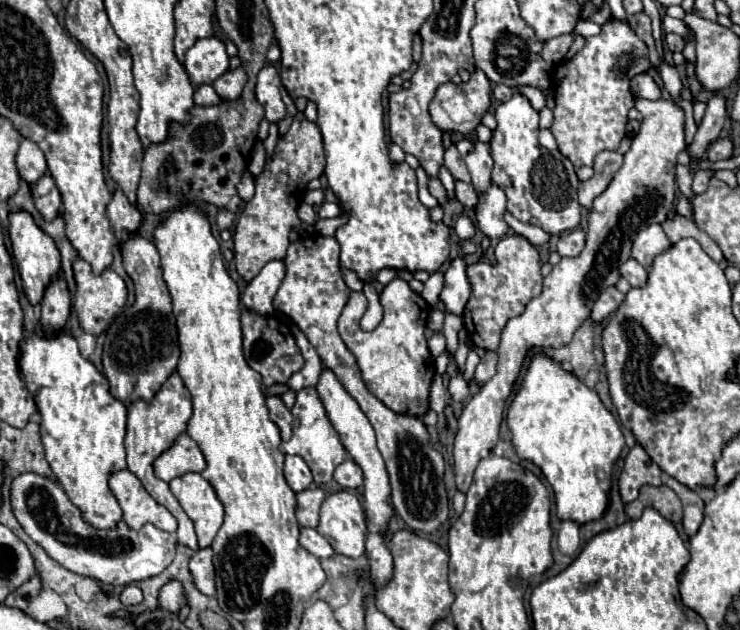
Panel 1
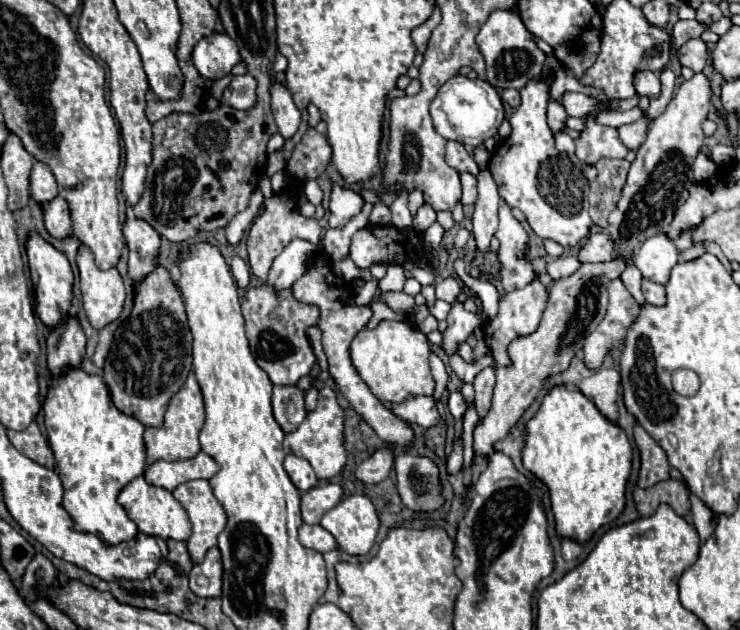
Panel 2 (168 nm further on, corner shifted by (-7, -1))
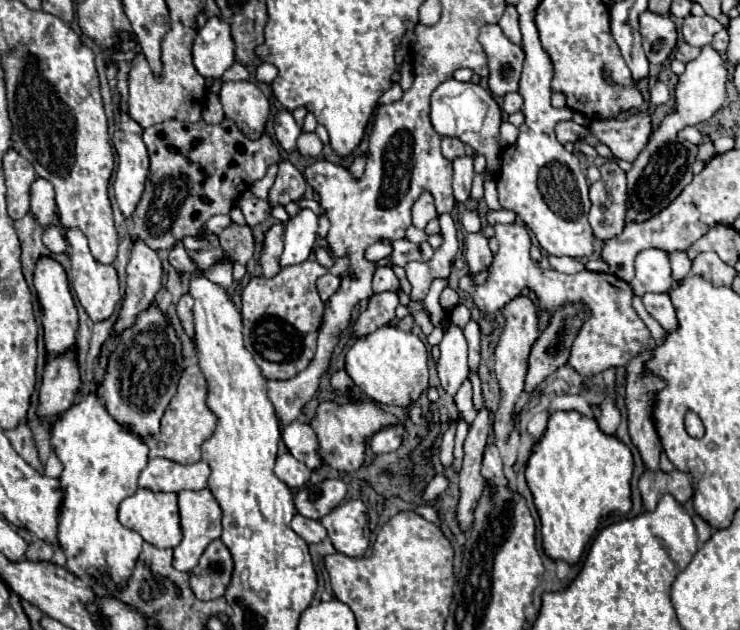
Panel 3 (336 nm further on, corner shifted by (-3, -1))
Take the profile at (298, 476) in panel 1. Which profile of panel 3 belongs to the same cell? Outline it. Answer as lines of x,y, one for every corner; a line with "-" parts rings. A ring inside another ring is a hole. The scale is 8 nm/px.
290,452
278,456
276,466
274,466
274,474
290,488
300,488
310,478
310,470
306,468
306,464
298,462

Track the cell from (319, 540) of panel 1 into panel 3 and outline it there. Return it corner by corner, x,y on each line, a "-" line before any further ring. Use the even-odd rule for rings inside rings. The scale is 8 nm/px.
296,514
294,518
292,518
292,524
290,524
290,528
300,536
300,538
304,538
308,544
316,544
316,542
322,542
322,540
326,540
326,528
318,522
318,520
310,520
310,518
304,518
304,516
300,516
300,514

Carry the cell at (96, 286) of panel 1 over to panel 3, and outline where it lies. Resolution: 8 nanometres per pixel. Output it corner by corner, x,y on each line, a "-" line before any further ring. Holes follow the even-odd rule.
68,228
68,230
66,230
66,240
68,240
68,244
72,246
70,260
72,260
76,296
78,296
80,304
84,306
84,310
88,312
88,316
90,316
94,322
106,320
106,318
114,312
116,304
120,302
120,282
118,282
116,268
114,268
112,264
100,264
100,262
94,260
94,256
92,256
90,250
88,250
88,240
86,240
86,236
84,236
78,228

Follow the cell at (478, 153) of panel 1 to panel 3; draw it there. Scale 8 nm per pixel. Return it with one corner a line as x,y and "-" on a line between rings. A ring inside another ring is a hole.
482,232
466,236
464,258
466,258
470,274
480,274
480,272
484,272
484,270
490,268
490,264
492,264
492,252
488,248
488,238

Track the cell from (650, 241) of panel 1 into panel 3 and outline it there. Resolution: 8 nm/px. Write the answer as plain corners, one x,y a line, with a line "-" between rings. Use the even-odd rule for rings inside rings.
656,248
640,252
640,256
636,256
636,276
630,286
636,296
644,296
648,292
670,292
672,276
668,254

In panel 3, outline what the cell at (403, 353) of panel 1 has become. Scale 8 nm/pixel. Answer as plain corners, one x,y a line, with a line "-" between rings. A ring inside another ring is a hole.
382,326
376,332
358,338
346,352
346,372
352,382
370,400
388,406
408,406
428,388
428,354
420,338
394,326

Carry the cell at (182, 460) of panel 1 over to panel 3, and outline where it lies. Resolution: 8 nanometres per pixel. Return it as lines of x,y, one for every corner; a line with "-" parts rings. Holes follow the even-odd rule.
154,458
140,474
140,488
150,492
180,492
180,490
204,490
208,486
210,468
206,462
196,462
190,466

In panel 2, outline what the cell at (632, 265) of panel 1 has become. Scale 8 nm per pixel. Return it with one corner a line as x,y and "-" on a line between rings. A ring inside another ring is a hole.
642,280
642,292
644,292
644,298
646,302
650,304
664,304
664,286
662,284
656,284
652,280

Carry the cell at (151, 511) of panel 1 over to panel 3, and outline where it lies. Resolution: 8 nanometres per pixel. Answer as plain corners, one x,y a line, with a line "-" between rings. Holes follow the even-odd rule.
140,488
134,496
126,498
120,504
118,518
128,530
138,532
148,544
156,548
176,548
176,544
180,544
180,516
178,516
176,498
178,498
176,494
164,494
164,492
154,494

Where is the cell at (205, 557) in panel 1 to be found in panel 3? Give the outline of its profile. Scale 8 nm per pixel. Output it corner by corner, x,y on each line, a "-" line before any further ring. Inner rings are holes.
212,540
196,568
190,572
190,586
200,600
220,598
230,584
232,570
234,562
230,550
222,544
222,540

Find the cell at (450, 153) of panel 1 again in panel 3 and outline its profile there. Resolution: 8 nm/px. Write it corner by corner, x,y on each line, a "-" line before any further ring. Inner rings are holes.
442,138
442,154
448,160
454,160
458,156
464,156
464,144
458,138

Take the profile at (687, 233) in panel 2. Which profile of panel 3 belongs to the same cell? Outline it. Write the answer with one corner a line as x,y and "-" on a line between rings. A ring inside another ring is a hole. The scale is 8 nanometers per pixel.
672,252
670,254
670,264
672,264
672,278
674,278
674,288
686,278
690,276
690,260
684,252

